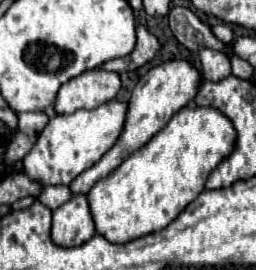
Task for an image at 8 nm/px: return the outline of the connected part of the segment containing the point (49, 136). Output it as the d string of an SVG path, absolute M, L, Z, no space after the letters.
M108 101L90 111L74 111L70 115L56 115L48 121L36 139L36 145L22 159L22 173L32 181L46 185L70 185L82 171L90 169L120 137L126 119L126 103Z

